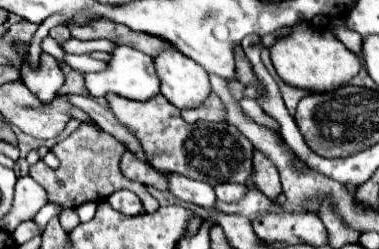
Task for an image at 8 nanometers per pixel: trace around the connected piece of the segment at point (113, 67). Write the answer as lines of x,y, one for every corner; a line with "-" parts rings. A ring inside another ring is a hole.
115,46
111,52
111,60
107,62
107,68
103,72
91,72
83,74
85,88
91,96
105,96
107,92
115,92
119,96
131,98
131,100
147,100
155,94
159,94
159,78
155,76
153,60
151,56
127,48
127,46

